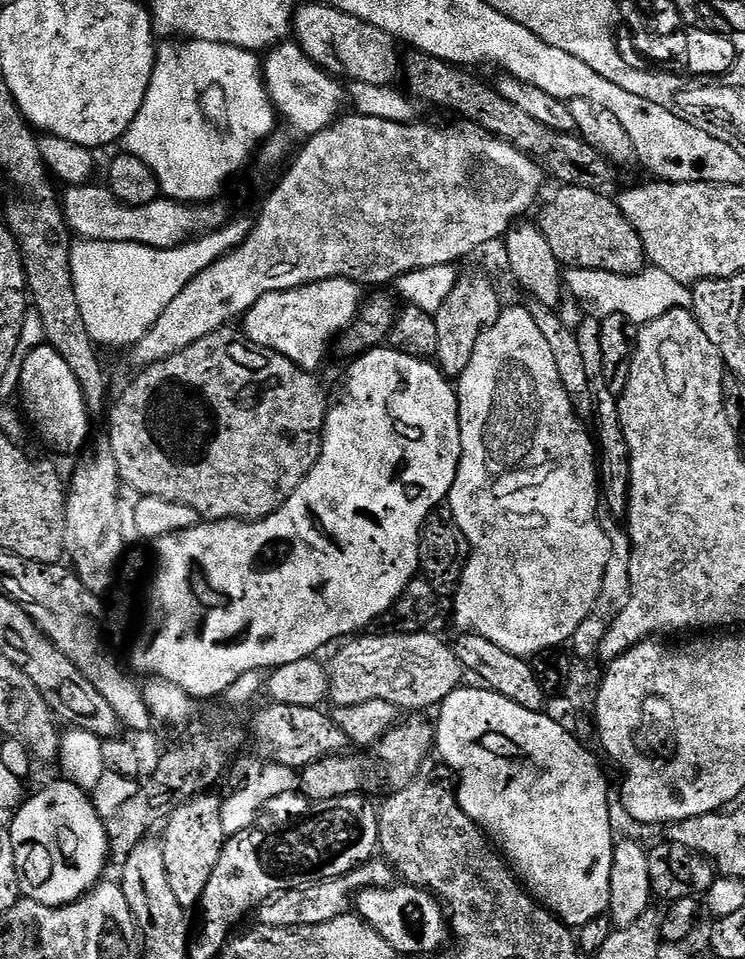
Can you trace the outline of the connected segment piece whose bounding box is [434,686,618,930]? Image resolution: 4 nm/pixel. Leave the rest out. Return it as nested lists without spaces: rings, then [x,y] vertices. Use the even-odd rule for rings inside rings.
[[[467,686],[455,688],[438,705],[440,717],[434,720],[436,730],[435,751],[438,756],[440,752],[441,758],[453,768],[451,771],[454,773],[455,779],[458,781],[459,791],[462,793],[460,796],[462,810],[495,841],[499,851],[507,857],[511,867],[523,877],[536,899],[553,916],[560,917],[565,924],[573,929],[584,928],[590,922],[597,920],[599,916],[605,915],[611,906],[611,872],[612,867],[615,866],[615,850],[618,840],[611,830],[610,804],[614,799],[614,793],[608,789],[608,776],[604,773],[603,766],[576,741],[577,737],[571,732],[562,730],[562,726],[558,726],[558,722],[551,720],[547,714],[534,710],[522,710],[522,706],[518,706],[518,702],[510,702],[505,696],[492,691],[491,688],[487,686],[476,687],[480,688],[467,688]]]

